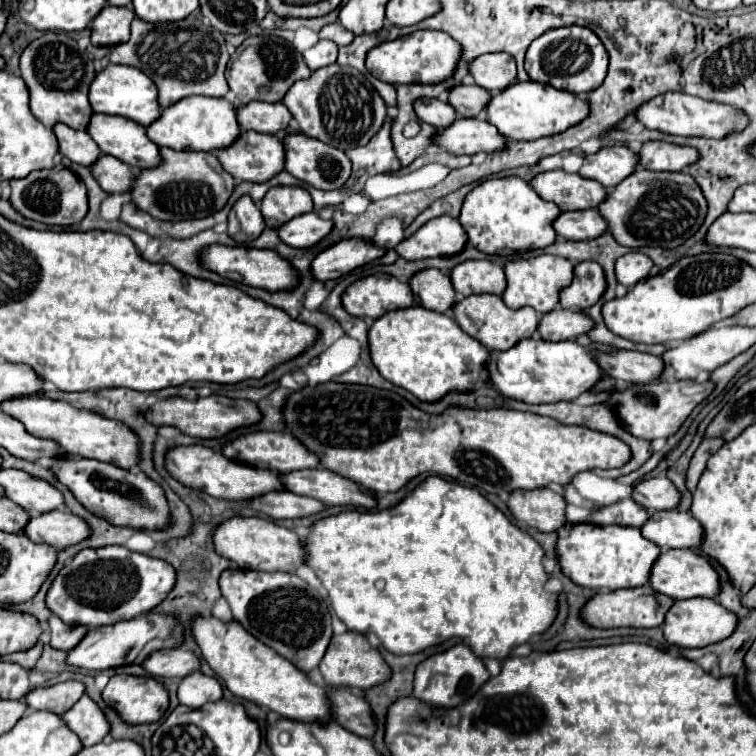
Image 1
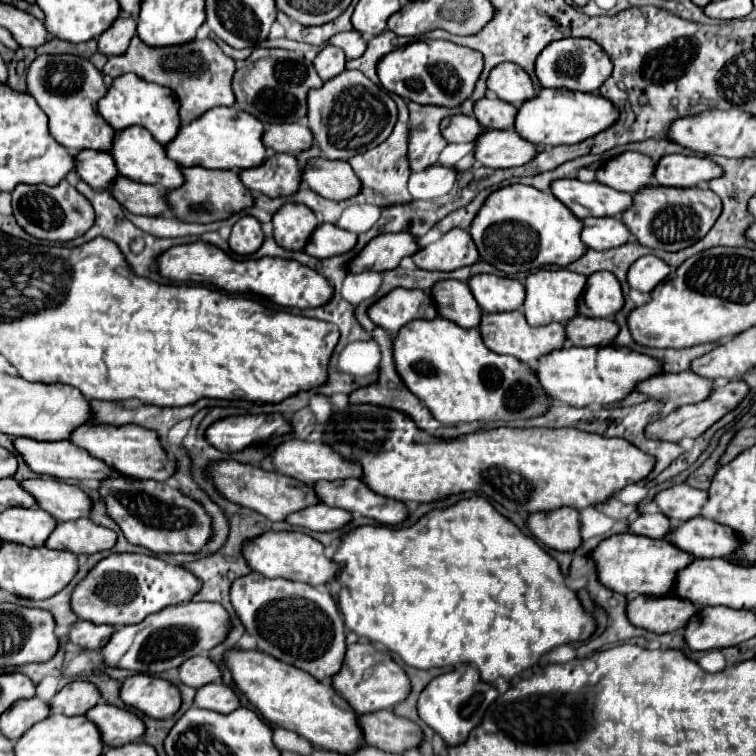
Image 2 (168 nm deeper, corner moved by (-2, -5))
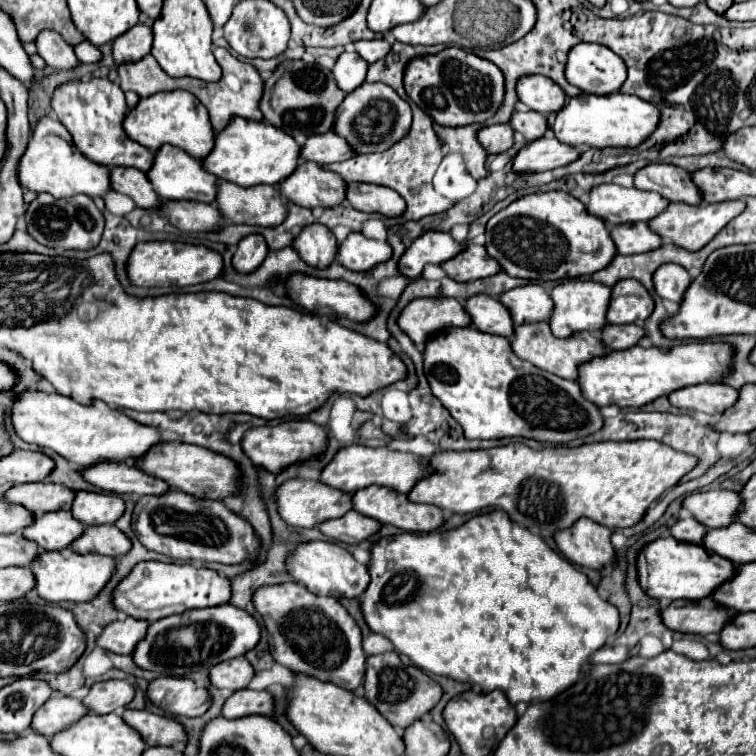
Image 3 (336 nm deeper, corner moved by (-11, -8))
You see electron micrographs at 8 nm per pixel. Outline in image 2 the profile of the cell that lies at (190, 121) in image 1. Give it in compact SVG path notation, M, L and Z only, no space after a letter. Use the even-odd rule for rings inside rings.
M213 107L195 119L191 125L183 125L175 141L165 149L167 155L181 167L205 167L205 169L249 169L259 167L267 159L267 147L263 145L265 127L253 115L237 111L235 107Z

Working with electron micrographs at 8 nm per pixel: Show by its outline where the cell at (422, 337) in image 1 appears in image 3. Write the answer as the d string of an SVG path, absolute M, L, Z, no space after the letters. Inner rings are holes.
M472 326L448 328L434 334L424 346L424 374L432 394L436 394L442 406L450 410L452 418L456 418L456 422L462 426L466 438L488 440L522 436L534 438L538 442L566 444L602 428L600 410L582 396L576 380L564 380L556 374L532 366L526 360L520 360L512 352L508 338L486 334Z

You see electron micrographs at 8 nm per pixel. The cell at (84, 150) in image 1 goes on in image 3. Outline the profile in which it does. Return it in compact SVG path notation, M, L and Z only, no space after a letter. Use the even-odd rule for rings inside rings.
M114 166L112 170L112 190L130 196L140 208L158 208L160 198L152 190L148 178L142 170L124 170L124 166Z

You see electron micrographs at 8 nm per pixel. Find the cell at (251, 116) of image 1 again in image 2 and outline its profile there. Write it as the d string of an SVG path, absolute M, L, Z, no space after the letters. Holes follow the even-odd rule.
M285 123L285 125L271 125L265 131L265 143L275 153L289 153L297 155L305 149L311 149L315 137L307 125L301 123Z

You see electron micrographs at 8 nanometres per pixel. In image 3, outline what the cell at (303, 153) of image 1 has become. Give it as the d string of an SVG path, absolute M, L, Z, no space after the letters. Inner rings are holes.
M366 182L346 186L346 202L356 210L378 212L382 216L400 216L404 212L404 200L392 188Z

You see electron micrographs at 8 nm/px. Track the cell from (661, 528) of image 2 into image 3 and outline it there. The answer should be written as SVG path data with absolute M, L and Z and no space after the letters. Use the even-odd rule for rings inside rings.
M694 518L676 520L668 530L670 530L670 536L674 536L676 540L690 542L690 544L702 544L702 536L706 534L706 528Z

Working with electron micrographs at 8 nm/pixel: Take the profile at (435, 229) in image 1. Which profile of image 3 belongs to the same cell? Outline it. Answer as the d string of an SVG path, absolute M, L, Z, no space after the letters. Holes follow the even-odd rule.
M466 242L464 250L456 258L450 258L448 262L440 264L440 268L448 274L448 278L456 282L478 280L500 272L498 262L486 254L486 248L472 242Z

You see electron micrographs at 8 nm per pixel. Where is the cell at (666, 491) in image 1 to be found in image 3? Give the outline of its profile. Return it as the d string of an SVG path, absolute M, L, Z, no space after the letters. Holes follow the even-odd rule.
M728 490L694 492L684 498L682 508L692 512L692 516L706 528L720 528L736 520L740 498L736 492L728 492Z

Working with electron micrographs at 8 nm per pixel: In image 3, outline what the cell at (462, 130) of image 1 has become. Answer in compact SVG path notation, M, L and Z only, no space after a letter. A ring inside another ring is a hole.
M542 136L520 148L510 160L510 166L514 172L542 172L566 166L576 160L578 154L578 148L562 144L554 136Z

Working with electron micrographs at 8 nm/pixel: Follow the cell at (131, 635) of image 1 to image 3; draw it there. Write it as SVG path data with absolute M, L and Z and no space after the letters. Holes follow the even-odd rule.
M222 604L212 608L188 610L184 614L168 616L148 626L148 634L136 644L132 654L134 664L142 670L152 670L164 676L188 676L192 672L208 670L210 666L242 656L260 640L258 622L244 610Z

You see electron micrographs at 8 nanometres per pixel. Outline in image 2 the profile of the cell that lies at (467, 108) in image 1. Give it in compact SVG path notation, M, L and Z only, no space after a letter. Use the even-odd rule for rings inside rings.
M483 97L475 103L475 117L485 129L513 129L517 107L501 99Z

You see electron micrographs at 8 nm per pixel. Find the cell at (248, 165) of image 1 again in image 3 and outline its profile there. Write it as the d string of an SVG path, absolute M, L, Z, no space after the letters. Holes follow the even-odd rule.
M314 162L300 164L292 176L276 184L286 200L304 208L328 208L344 202L344 180Z

